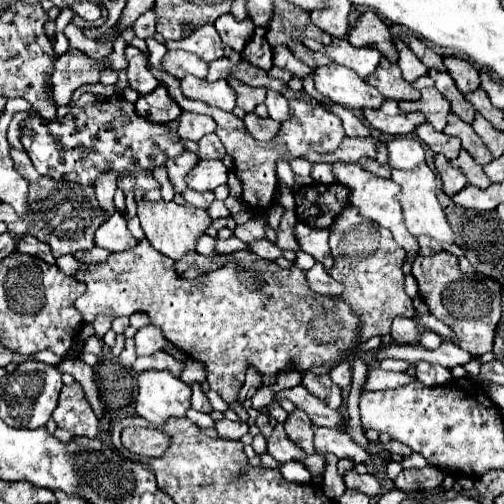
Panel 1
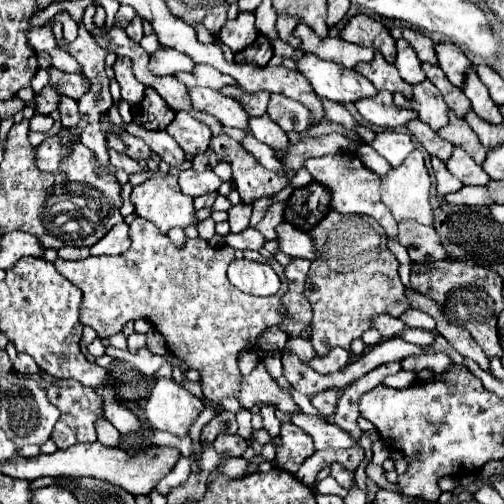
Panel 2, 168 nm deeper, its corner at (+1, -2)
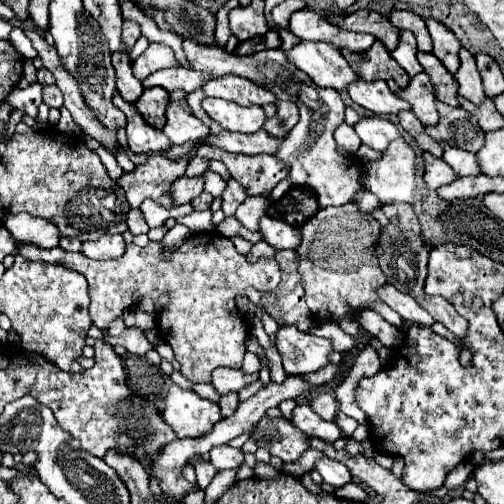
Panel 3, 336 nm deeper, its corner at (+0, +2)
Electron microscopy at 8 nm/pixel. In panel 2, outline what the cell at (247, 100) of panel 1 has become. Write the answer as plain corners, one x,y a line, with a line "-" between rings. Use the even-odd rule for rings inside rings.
226,86
226,88
222,88
220,90
222,94
226,94
226,96
232,96
232,98
236,98
240,104
242,104
242,108
248,112
248,116
250,118
254,118
254,116
262,116
264,112
266,112
266,104
268,104
268,92
242,92
238,86

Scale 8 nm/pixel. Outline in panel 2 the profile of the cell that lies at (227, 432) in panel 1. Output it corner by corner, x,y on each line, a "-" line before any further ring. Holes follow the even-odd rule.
220,434
214,440
214,448
218,452
230,452
232,456
242,456
242,452
246,450
246,440
238,434

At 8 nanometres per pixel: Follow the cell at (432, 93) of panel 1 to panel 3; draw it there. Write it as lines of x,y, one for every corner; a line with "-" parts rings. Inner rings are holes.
425,72
413,76
409,80
407,88
399,88
395,82
387,82
387,86
391,88
393,94
397,94
399,98
407,100
411,104
411,112
425,124
437,124
439,114
435,108
435,94
433,94
433,86
429,82
429,76

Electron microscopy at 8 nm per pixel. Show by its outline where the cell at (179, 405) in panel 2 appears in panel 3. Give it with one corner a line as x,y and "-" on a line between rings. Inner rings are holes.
171,386
165,396
163,418
169,426
173,426
179,438
199,438
211,432
213,424
217,424
223,416
217,402
201,398
191,390

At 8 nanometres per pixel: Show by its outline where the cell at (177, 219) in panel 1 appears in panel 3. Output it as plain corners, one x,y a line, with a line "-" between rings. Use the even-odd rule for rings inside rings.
159,154
147,158
147,162
137,164
133,172
123,172
117,184
125,190
131,208
139,208
143,200
151,198
166,208
175,207
169,196
171,184
185,174
187,160
169,160

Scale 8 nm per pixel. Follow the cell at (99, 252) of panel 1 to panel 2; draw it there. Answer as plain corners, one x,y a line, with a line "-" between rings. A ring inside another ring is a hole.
66,246
66,248
58,250
58,256
62,260
82,260
82,258
88,258
90,252
88,252
88,248
70,248
70,246

